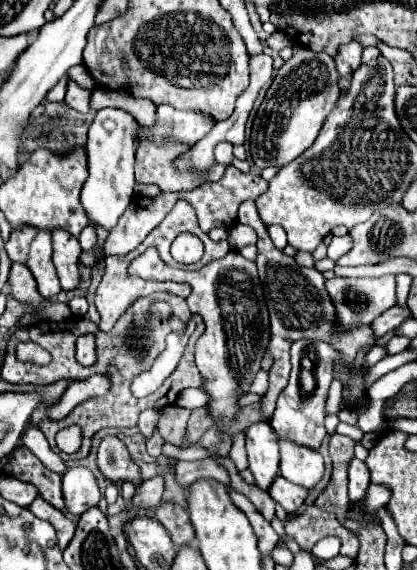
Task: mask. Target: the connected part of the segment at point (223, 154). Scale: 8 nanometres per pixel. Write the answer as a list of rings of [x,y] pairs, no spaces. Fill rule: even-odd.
[[[220,142],[215,146],[215,160],[219,164],[225,164],[225,166],[231,166],[231,160],[233,160],[233,146],[229,142]]]

